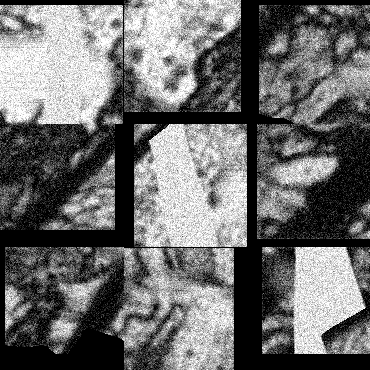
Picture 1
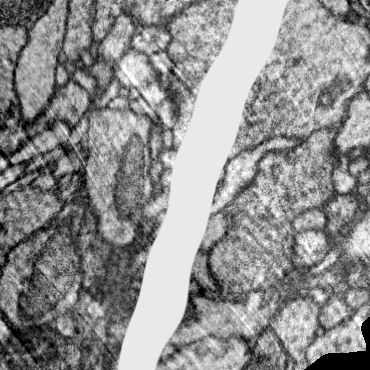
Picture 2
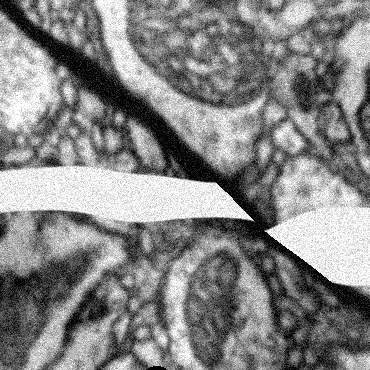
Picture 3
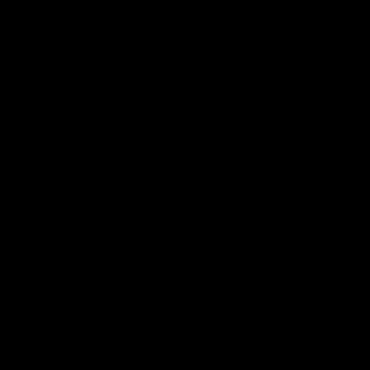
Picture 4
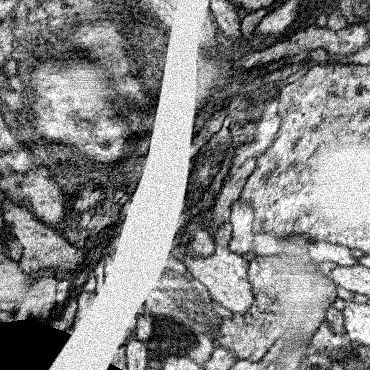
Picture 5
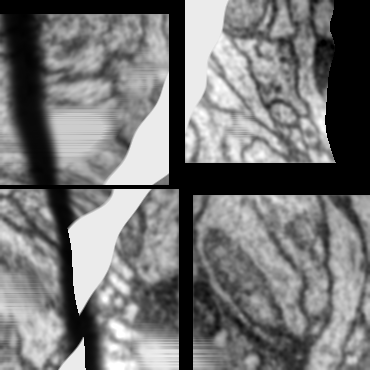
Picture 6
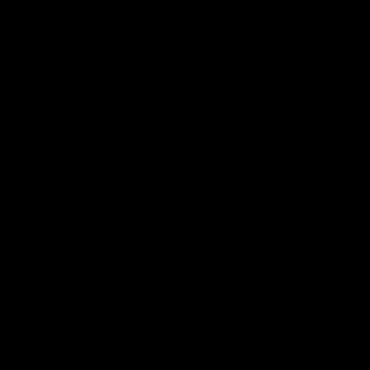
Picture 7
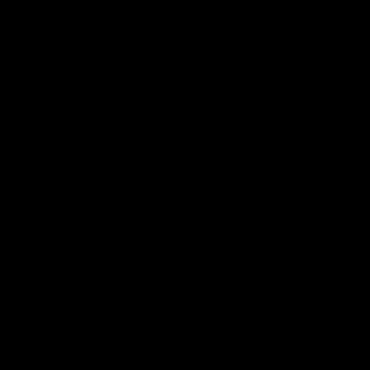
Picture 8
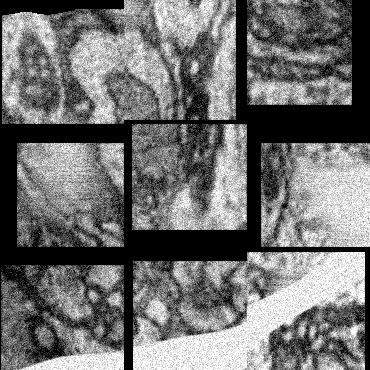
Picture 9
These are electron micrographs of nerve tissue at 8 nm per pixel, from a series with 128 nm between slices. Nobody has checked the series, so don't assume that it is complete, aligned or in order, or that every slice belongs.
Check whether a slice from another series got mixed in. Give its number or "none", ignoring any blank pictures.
3

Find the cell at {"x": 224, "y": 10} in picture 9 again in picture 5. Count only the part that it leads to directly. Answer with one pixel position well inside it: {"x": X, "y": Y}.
{"x": 279, "y": 20}

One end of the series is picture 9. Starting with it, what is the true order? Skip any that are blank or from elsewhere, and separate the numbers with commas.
9, 5, 1, 6, 2

